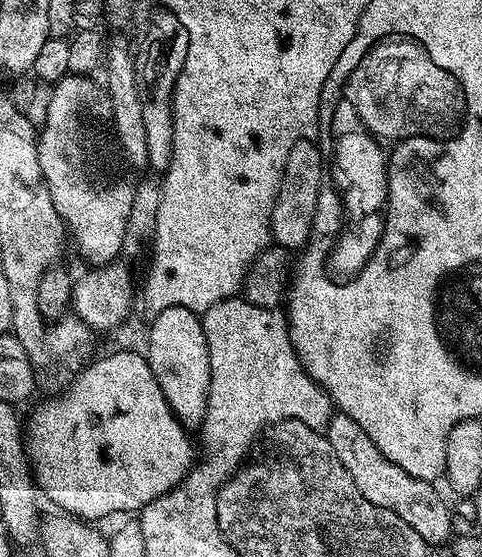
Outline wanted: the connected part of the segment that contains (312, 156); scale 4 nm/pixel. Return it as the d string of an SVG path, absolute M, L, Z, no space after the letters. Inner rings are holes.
M301 140L294 144L294 148L290 148L290 156L280 181L280 191L274 201L273 215L270 216L271 241L275 245L284 246L289 252L299 252L307 246L318 208L318 196L324 183L324 167L324 158L315 141Z

